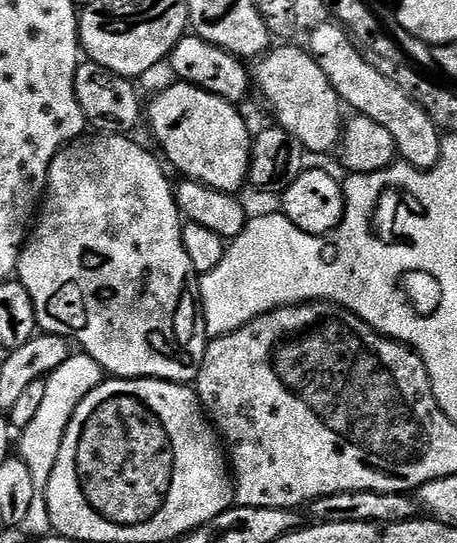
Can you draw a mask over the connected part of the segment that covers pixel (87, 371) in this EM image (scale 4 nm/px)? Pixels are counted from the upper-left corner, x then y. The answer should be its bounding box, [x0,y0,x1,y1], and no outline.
[17,353,105,481]

